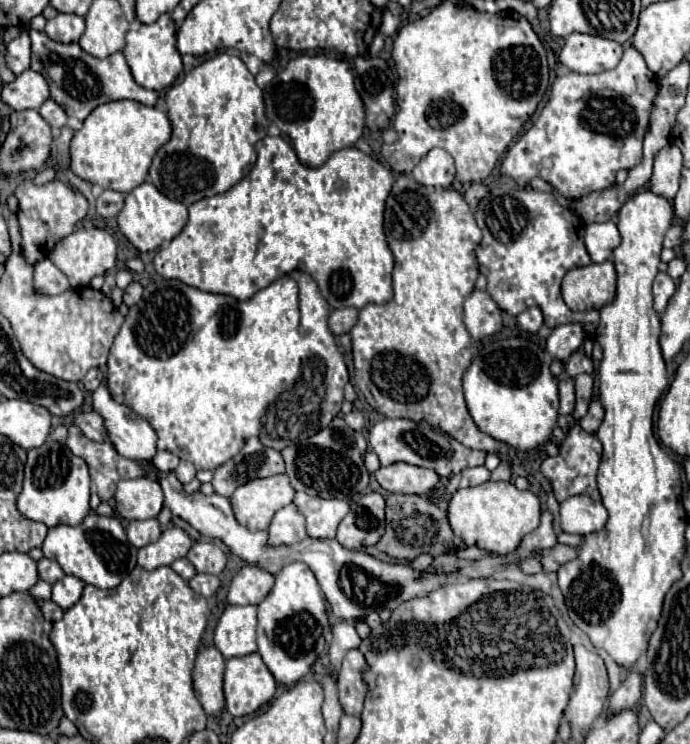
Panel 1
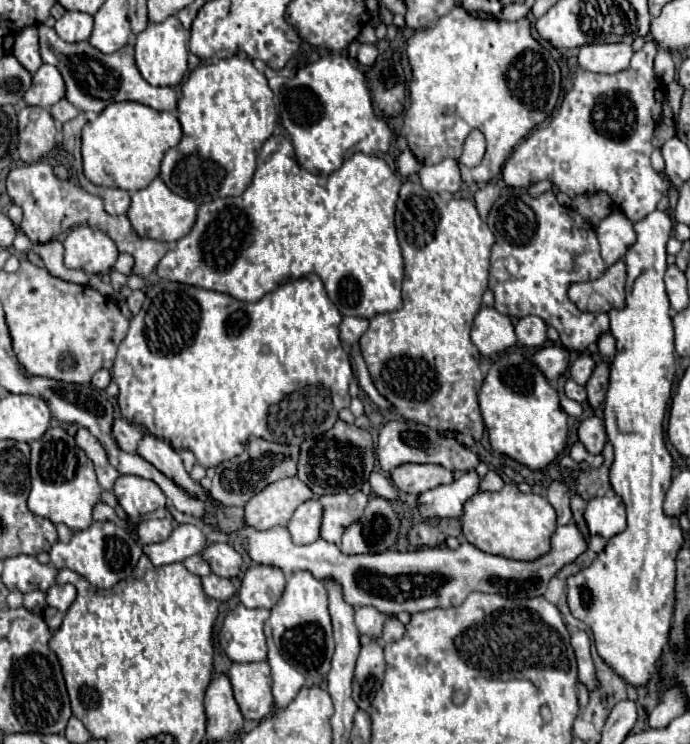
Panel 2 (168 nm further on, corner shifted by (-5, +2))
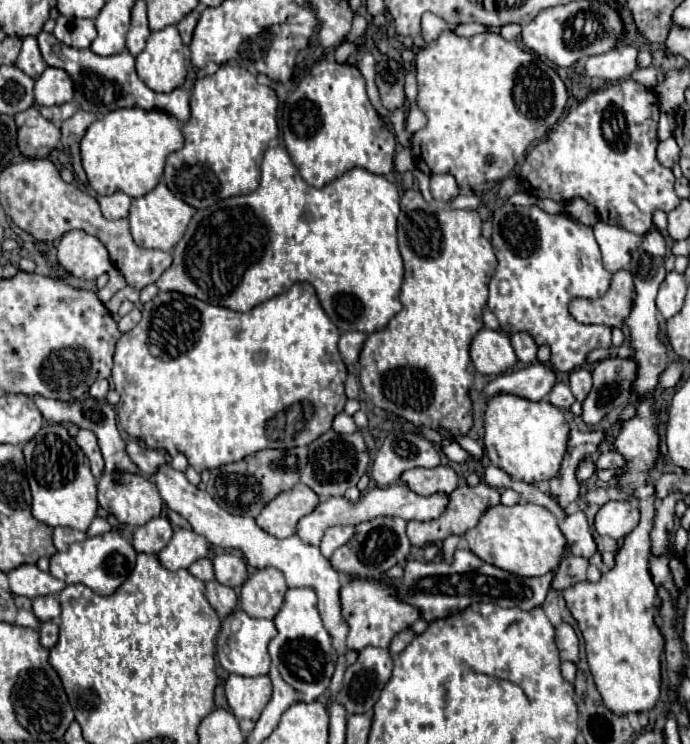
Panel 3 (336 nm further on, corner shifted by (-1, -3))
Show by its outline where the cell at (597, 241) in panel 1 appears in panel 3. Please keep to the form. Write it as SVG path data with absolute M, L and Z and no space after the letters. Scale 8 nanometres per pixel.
M598 221L594 225L594 237L602 251L604 269L608 269L610 273L628 269L630 255L636 251L638 243L642 241L638 235L634 235L622 227L602 223L602 221Z

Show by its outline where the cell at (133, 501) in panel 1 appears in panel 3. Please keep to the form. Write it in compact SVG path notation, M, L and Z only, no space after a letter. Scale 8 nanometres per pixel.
M104 473L98 481L98 503L108 513L112 513L122 525L138 527L160 515L162 499L156 487L144 475L126 475L126 473Z

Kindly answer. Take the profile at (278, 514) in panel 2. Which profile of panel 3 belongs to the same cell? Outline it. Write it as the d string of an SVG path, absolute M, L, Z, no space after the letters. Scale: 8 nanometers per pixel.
M298 483L288 493L280 493L276 499L272 499L256 517L258 527L262 527L266 533L284 539L296 533L296 521L304 515L308 515L318 505L318 497L310 487Z

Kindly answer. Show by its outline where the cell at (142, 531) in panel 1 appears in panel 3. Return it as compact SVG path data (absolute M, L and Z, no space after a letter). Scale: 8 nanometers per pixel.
M160 515L160 517L148 521L146 525L136 527L134 537L132 537L132 545L138 553L156 555L158 551L162 551L166 547L170 537L172 537L170 521L164 515Z

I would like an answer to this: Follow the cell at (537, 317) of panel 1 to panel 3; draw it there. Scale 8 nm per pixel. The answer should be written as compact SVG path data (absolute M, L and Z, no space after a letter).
M520 331L520 333L514 333L514 335L510 335L510 341L512 341L512 347L514 347L514 351L516 351L516 355L518 355L518 359L522 361L522 363L534 363L536 361L536 351L538 351L538 345L536 345L536 341L534 341L534 337L530 335L530 333L526 333L526 331Z

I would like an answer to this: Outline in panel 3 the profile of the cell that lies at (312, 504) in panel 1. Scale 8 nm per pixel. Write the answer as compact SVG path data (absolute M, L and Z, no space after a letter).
M352 525L330 527L330 529L324 533L322 543L320 543L322 555L324 555L324 557L332 557L332 553L334 553L340 545L348 543L348 541L352 539L354 533L355 526Z

